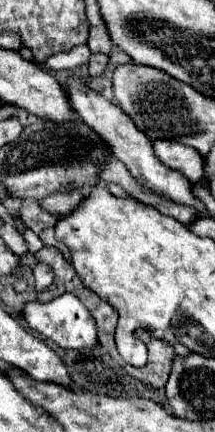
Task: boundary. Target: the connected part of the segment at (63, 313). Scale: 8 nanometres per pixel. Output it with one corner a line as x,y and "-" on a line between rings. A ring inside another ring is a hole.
61,295
59,299
53,299
49,303
29,301
29,303
23,305
21,315
33,331
51,339
59,347
83,349
83,347
95,347
97,345
95,319
91,319
91,313
83,307
83,303
79,303
79,299
75,299
75,295

